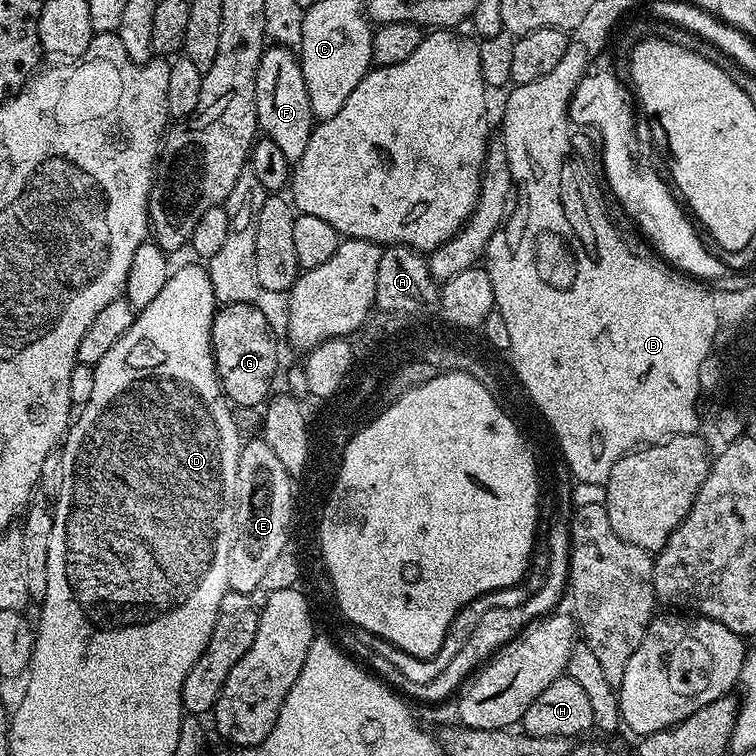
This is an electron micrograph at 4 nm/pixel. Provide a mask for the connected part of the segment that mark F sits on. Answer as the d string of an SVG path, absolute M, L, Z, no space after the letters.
M265 47L256 75L256 123L259 131L282 150L288 161L298 161L302 154L306 154L306 146L310 146L314 117L300 61L293 49Z

